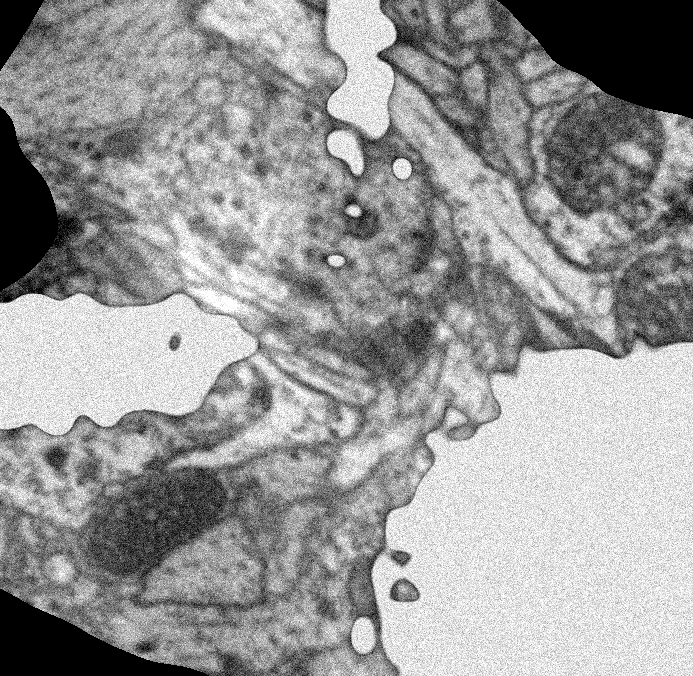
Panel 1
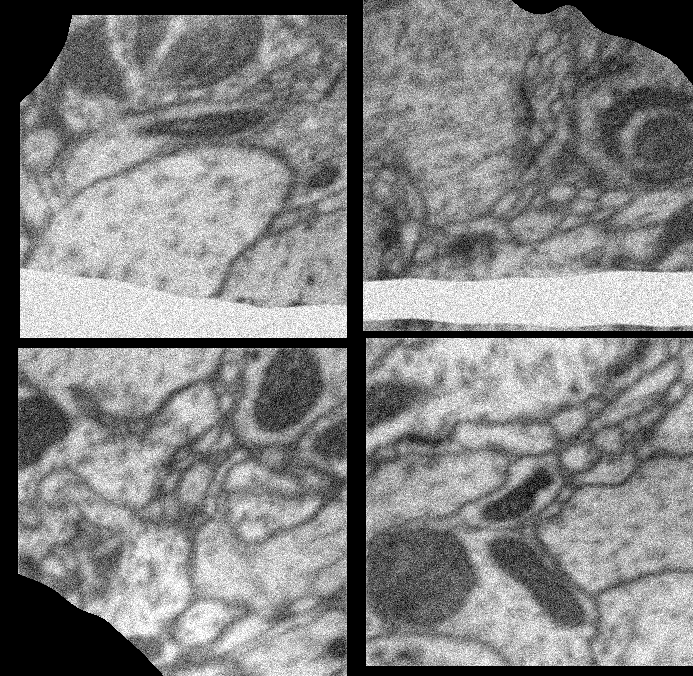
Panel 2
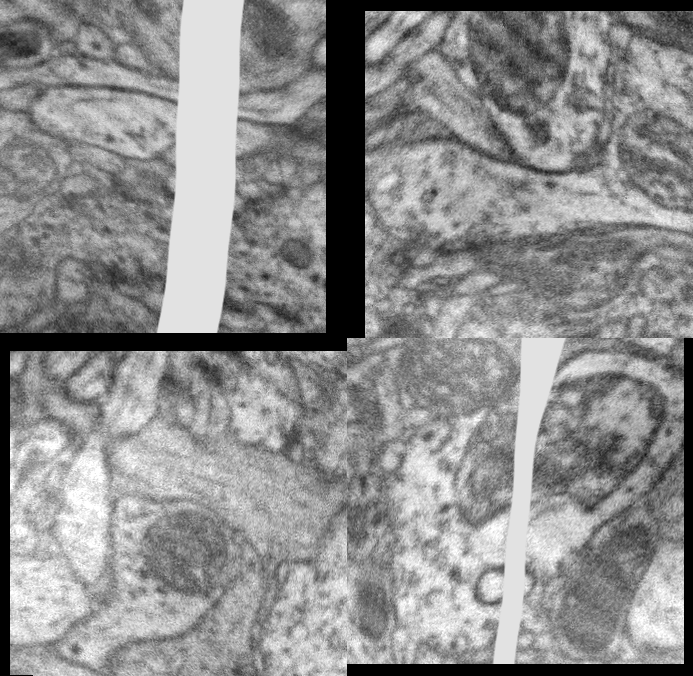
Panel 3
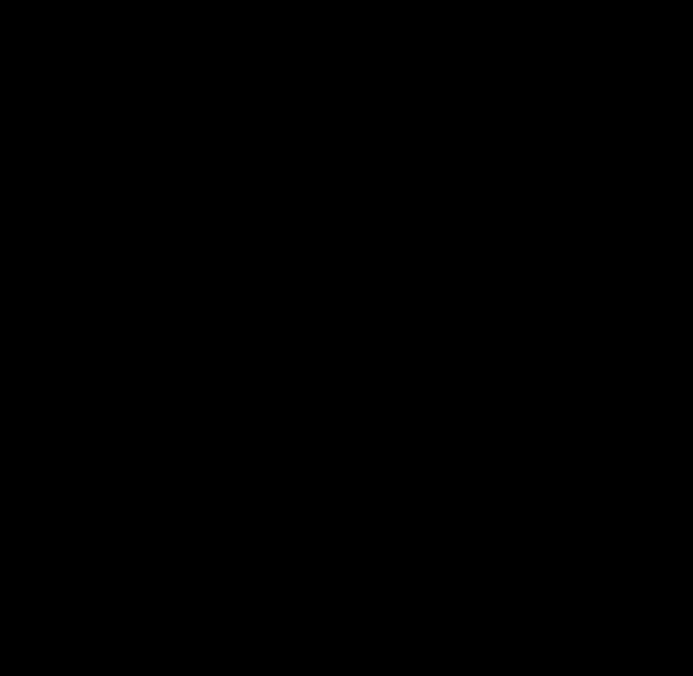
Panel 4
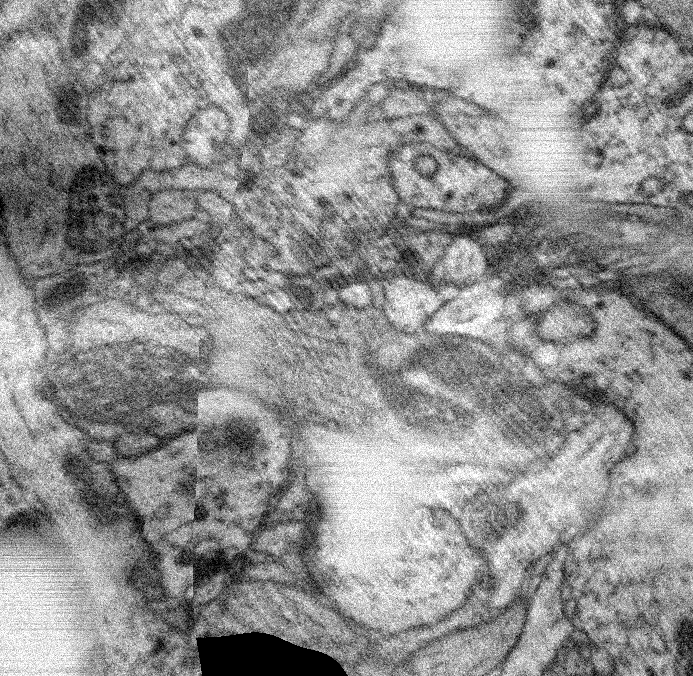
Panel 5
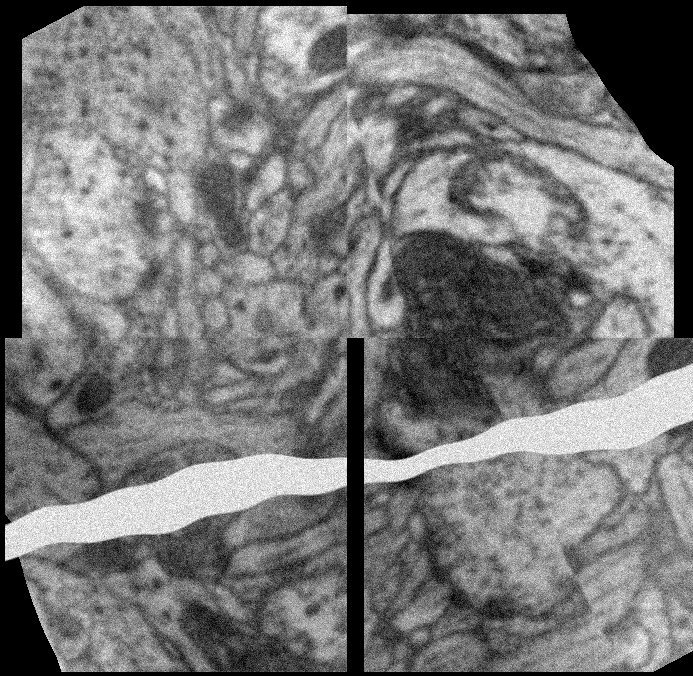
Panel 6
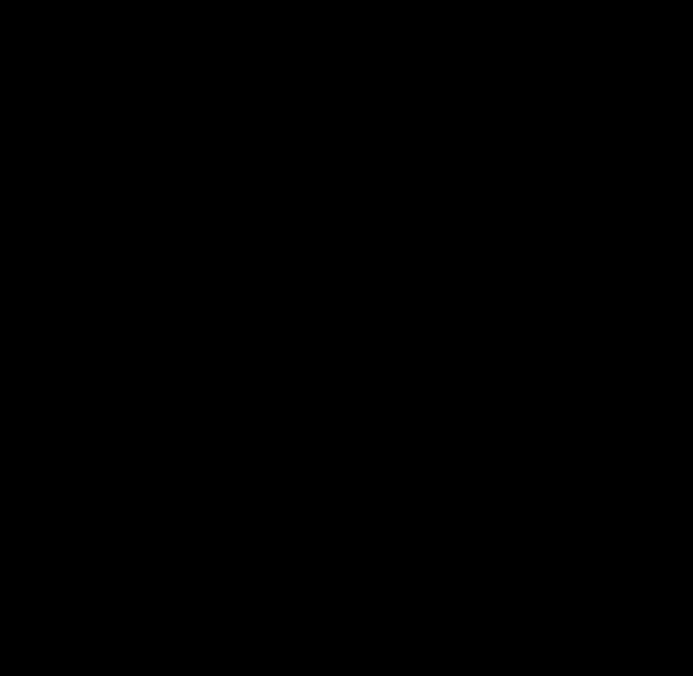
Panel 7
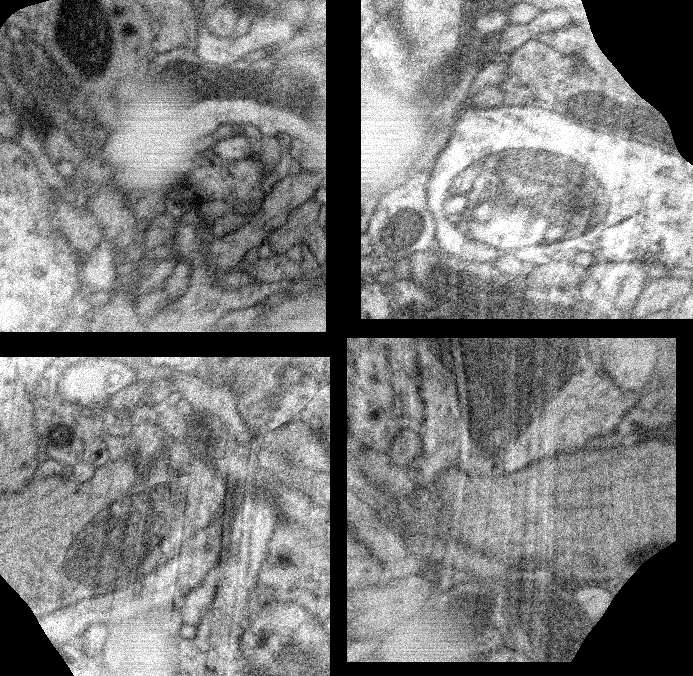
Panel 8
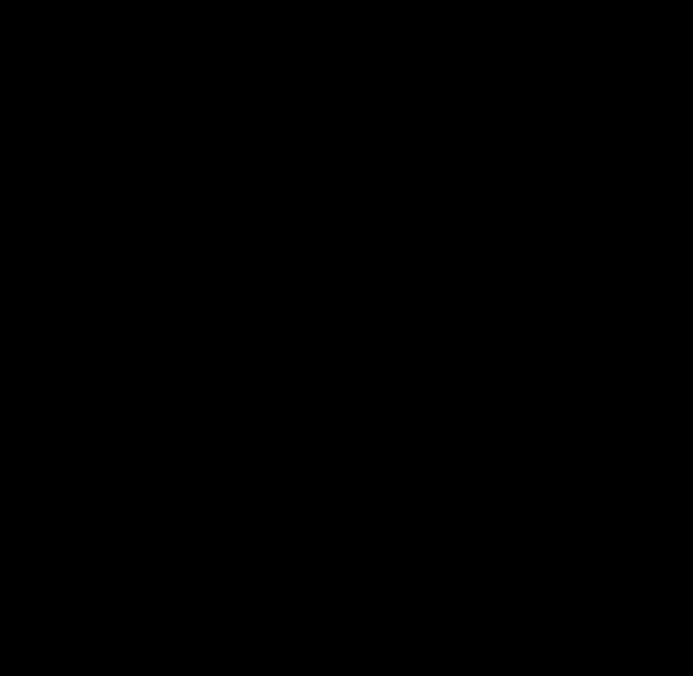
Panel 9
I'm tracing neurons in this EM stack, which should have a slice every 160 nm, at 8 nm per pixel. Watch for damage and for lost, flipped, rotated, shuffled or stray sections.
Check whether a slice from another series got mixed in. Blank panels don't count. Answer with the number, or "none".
2

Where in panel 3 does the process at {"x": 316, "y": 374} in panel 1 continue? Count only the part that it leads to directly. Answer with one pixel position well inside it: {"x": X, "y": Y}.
{"x": 94, "y": 381}

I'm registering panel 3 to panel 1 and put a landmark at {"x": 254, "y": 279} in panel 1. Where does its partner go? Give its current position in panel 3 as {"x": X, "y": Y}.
{"x": 242, "y": 324}

